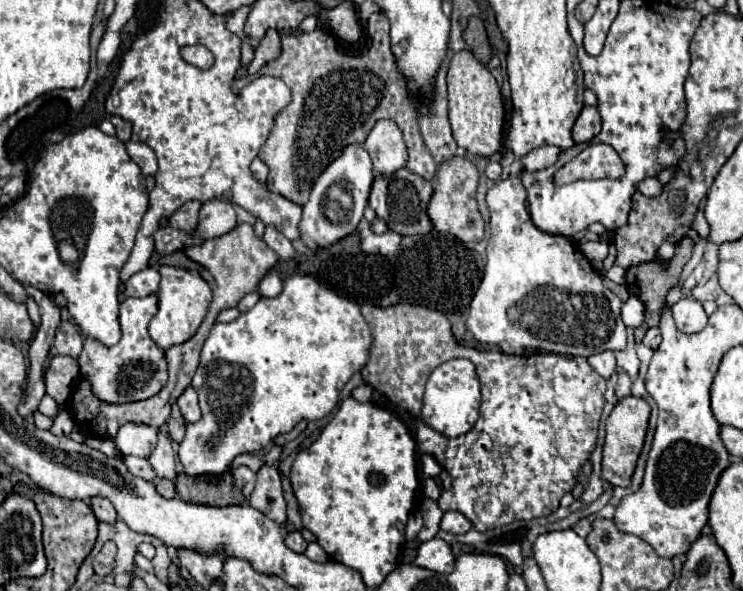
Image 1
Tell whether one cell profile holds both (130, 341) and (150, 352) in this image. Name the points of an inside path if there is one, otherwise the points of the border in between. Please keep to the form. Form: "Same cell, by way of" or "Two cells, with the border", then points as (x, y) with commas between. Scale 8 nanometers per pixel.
Same cell, by way of (126, 350), (135, 355)

